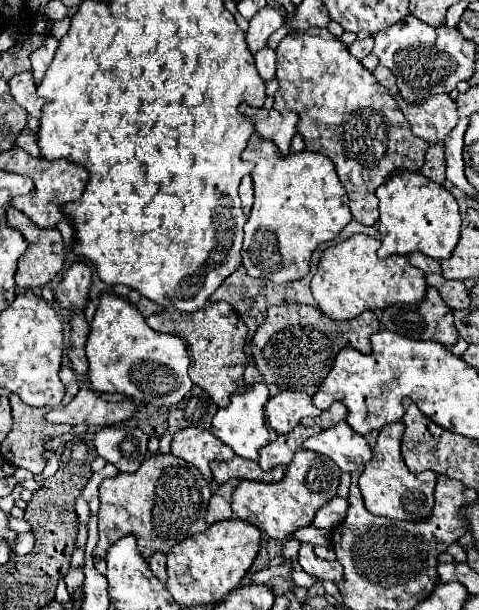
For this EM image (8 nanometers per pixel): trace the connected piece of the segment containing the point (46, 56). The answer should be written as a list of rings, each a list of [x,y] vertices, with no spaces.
[[[48,35],[46,45],[42,45],[40,49],[36,49],[36,51],[30,55],[34,83],[40,83],[40,81],[42,81],[42,77],[44,77],[44,73],[46,73],[48,65],[50,65],[50,63],[52,63],[52,59],[54,59],[56,49],[58,49],[58,41],[56,41],[52,35]]]

